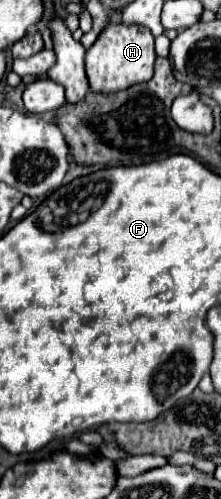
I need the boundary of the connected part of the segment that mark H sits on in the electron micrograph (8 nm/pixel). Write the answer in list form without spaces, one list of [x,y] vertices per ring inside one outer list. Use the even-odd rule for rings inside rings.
[[[109,17],[107,27],[101,31],[97,41],[87,49],[85,55],[85,71],[91,85],[91,91],[115,93],[119,89],[127,89],[127,85],[135,85],[139,81],[149,81],[155,63],[153,35],[143,25],[125,25],[119,17]]]

